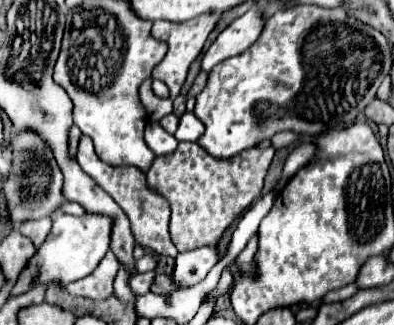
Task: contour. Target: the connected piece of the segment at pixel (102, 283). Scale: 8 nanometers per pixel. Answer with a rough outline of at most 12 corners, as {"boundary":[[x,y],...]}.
{"boundary":[[109,250],[95,272],[67,285],[73,296],[105,300],[119,262]]}

